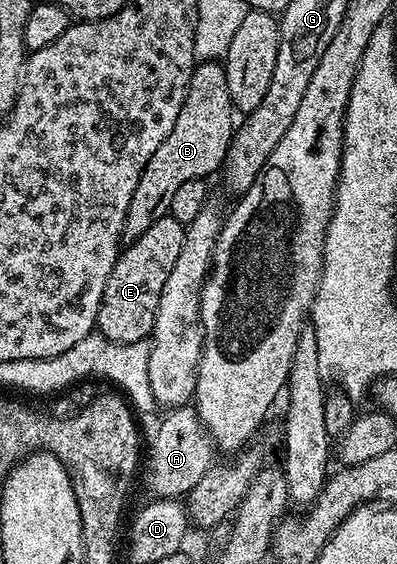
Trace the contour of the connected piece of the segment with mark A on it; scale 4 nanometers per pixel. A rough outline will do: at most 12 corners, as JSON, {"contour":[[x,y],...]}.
{"contour":[[196,407],[169,408],[143,464],[150,497],[188,497],[215,445]]}

